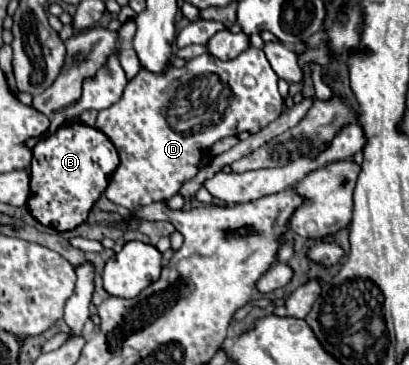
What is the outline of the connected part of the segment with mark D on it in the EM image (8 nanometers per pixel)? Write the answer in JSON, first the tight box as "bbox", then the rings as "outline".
{"bbox":[94,47,282,209],"outline":[[[248,47],[230,61],[220,61],[210,53],[204,53],[190,59],[184,67],[174,67],[168,63],[168,69],[162,73],[152,73],[142,67],[138,75],[128,81],[120,101],[108,109],[102,109],[94,125],[112,141],[120,155],[120,165],[112,173],[104,195],[124,209],[136,209],[154,201],[170,199],[184,181],[196,175],[196,161],[202,151],[210,149],[222,137],[238,135],[242,131],[258,133],[280,117],[280,107],[282,97],[278,91],[278,75],[272,71],[268,59],[264,59],[264,51],[254,47]]]}

